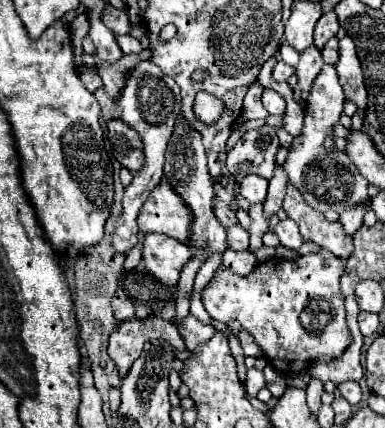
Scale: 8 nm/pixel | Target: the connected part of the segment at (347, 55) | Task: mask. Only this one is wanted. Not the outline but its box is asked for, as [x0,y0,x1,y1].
[336,35,368,111]

